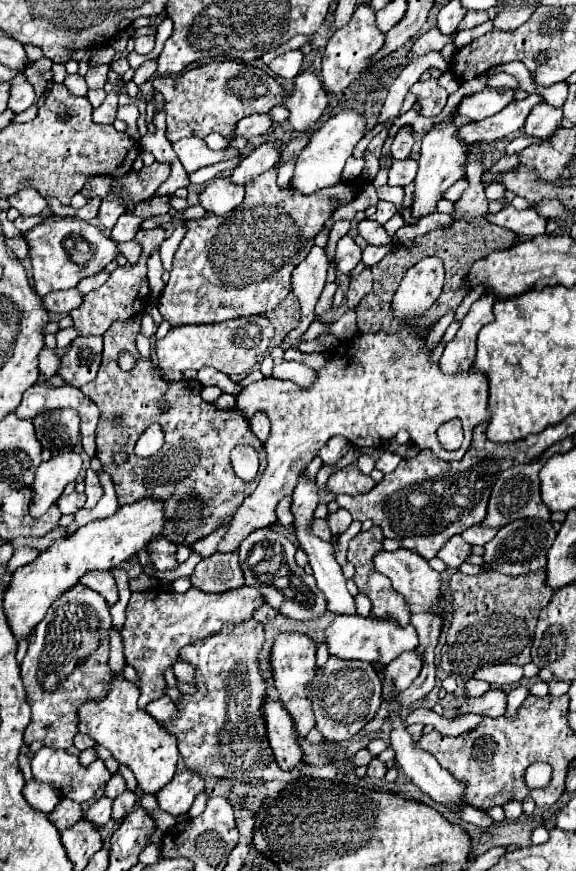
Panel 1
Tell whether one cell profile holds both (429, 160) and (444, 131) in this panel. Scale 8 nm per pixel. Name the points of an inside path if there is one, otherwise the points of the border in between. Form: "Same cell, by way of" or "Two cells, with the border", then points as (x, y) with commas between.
Same cell, by way of (438, 147)

